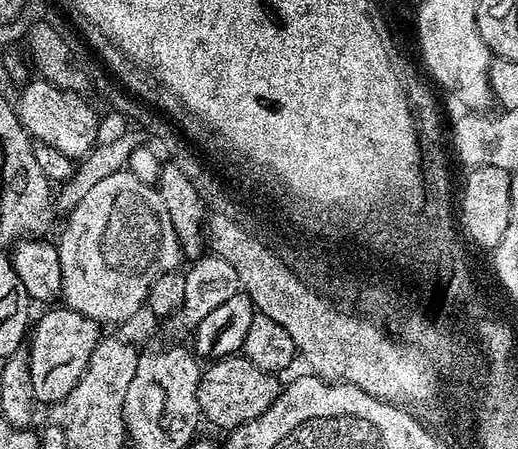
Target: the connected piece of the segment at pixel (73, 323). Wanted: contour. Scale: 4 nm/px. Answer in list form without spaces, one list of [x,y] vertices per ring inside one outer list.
[[[67,307],[52,309],[40,318],[35,318],[34,328],[30,333],[29,369],[33,380],[36,401],[52,405],[63,403],[70,391],[82,379],[87,363],[102,338],[101,322],[90,319],[78,311]]]

